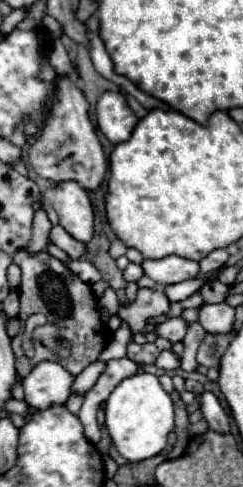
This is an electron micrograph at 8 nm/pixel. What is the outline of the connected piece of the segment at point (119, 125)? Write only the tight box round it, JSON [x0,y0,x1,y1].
[96,91,138,145]

